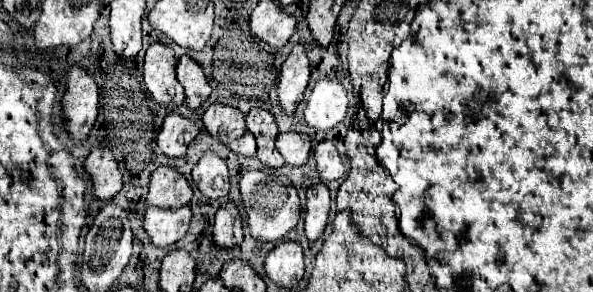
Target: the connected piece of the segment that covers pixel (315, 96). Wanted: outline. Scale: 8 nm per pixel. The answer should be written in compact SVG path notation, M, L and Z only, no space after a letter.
M324 77L316 81L308 97L304 119L310 127L326 131L346 117L346 109L348 109L348 95L344 85L338 79Z

